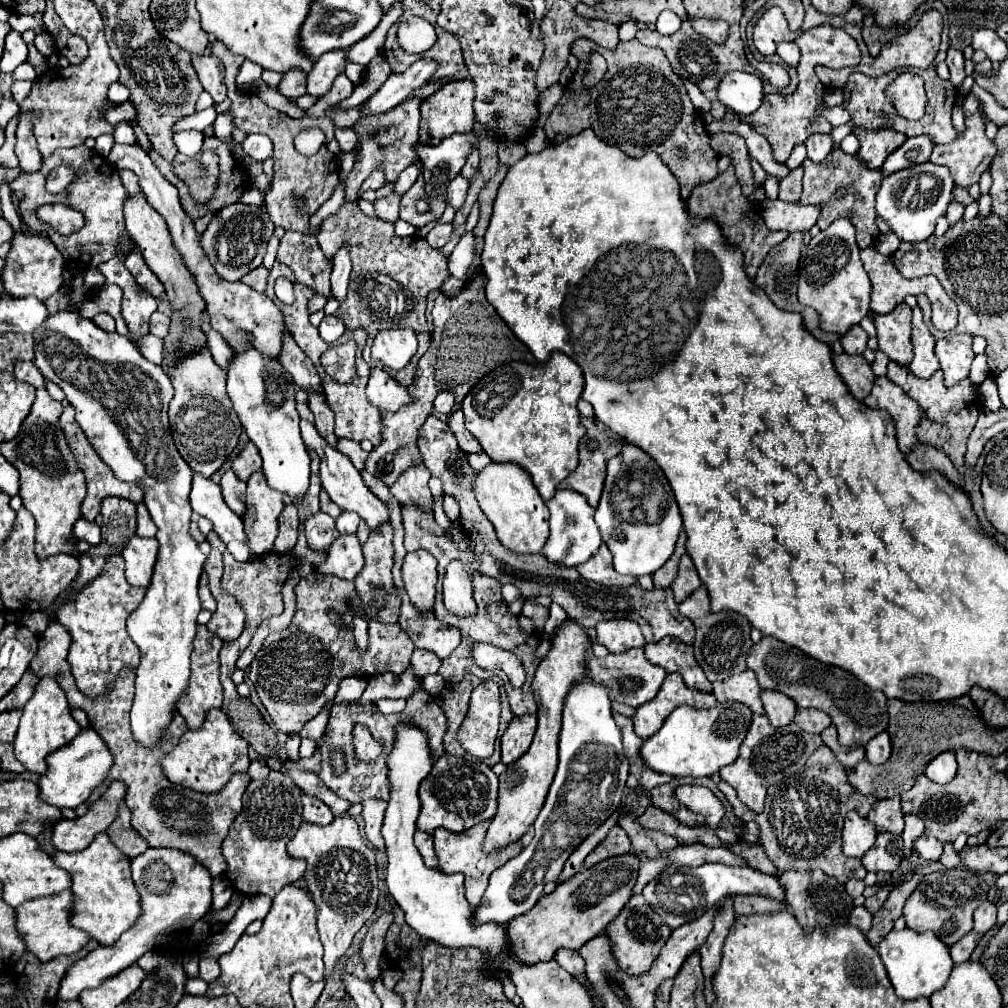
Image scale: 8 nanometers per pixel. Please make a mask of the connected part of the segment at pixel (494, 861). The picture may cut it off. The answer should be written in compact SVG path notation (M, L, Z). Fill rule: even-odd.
M490 819L478 823L472 829L466 829L462 833L450 833L448 829L436 829L436 833L434 833L434 849L436 849L438 861L440 861L440 871L444 871L448 875L462 873L466 877L466 899L474 907L478 907L480 901L482 901L482 895L484 895L484 891L488 887L490 873L494 869L502 867L506 861L510 861L522 849L522 843L510 843L510 845L506 845L502 849L496 849L492 853L486 853L482 849L482 843L484 843L488 825L490 825Z

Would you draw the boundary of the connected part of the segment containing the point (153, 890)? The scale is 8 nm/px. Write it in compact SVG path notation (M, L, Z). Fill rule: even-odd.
M146 849L132 859L132 879L142 895L142 915L134 929L126 931L114 947L98 945L84 959L76 961L64 973L57 998L62 1001L76 999L82 989L98 987L102 981L114 977L122 969L134 965L144 953L152 951L160 933L190 929L200 921L212 905L212 875L204 865L198 865L194 857L178 849Z

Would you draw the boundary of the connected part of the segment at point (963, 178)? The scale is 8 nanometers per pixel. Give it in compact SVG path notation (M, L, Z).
M968 95L964 99L964 117L966 117L966 131L960 133L952 143L946 143L946 145L934 145L934 151L932 151L932 157L930 161L936 163L936 165L946 165L952 173L954 173L954 181L956 185L960 187L970 187L974 183L978 183L980 175L990 169L990 163L996 155L996 145L994 141L990 141L986 135L984 135L984 121L980 117L980 111L978 111L978 105L980 101L974 97L974 95Z

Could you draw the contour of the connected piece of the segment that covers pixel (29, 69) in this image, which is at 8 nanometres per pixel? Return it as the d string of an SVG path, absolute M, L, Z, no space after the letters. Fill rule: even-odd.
M24 61L16 71L14 71L14 79L28 79L28 81L34 81L38 77L34 65L30 61Z

